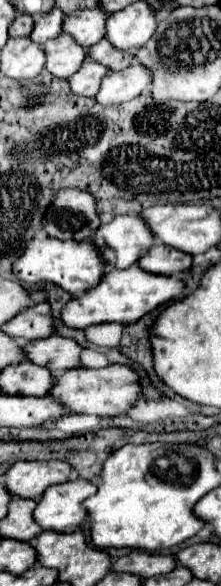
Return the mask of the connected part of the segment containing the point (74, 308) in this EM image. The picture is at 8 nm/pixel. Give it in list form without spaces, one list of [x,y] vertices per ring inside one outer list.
[[[132,265],[128,269],[110,269],[98,287],[90,289],[82,297],[74,297],[62,311],[62,319],[66,325],[74,329],[86,329],[90,325],[100,323],[86,323],[86,321],[114,321],[114,323],[136,323],[156,307],[174,301],[184,291],[186,283],[178,277],[160,277],[156,273],[148,273],[140,269],[138,265]]]

